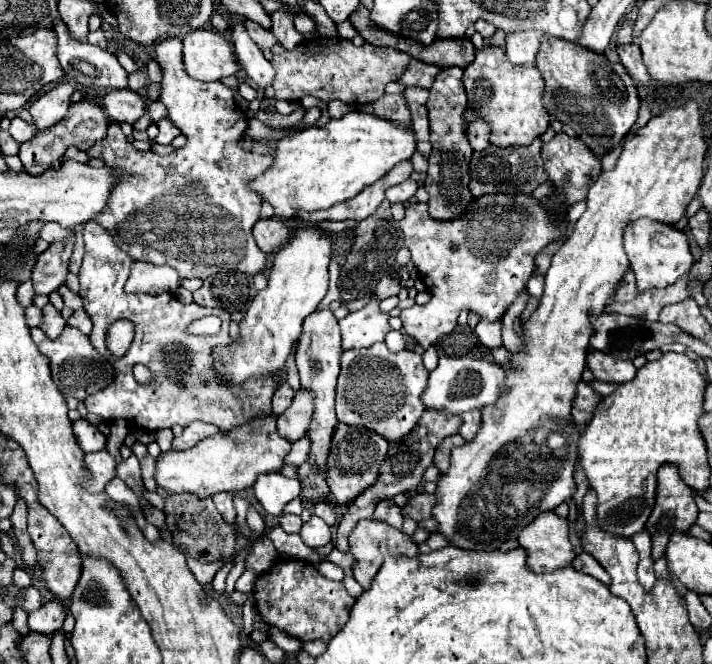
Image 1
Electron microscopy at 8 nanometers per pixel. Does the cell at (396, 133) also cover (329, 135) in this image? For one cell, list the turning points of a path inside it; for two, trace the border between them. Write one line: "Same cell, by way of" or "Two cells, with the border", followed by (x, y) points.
Same cell, by way of (364, 137), (356, 133)

